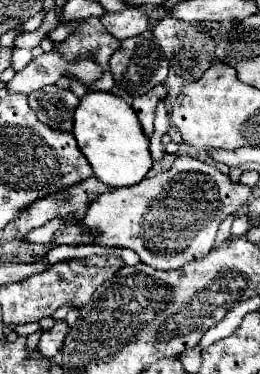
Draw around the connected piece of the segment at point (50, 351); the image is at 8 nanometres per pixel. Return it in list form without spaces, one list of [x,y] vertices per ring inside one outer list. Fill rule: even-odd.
[[[58,320],[50,330],[44,330],[42,332],[42,338],[38,342],[40,352],[46,358],[54,358],[60,352],[60,348],[62,348],[62,342],[64,342],[66,332],[68,332],[68,326],[66,326],[64,320]]]

